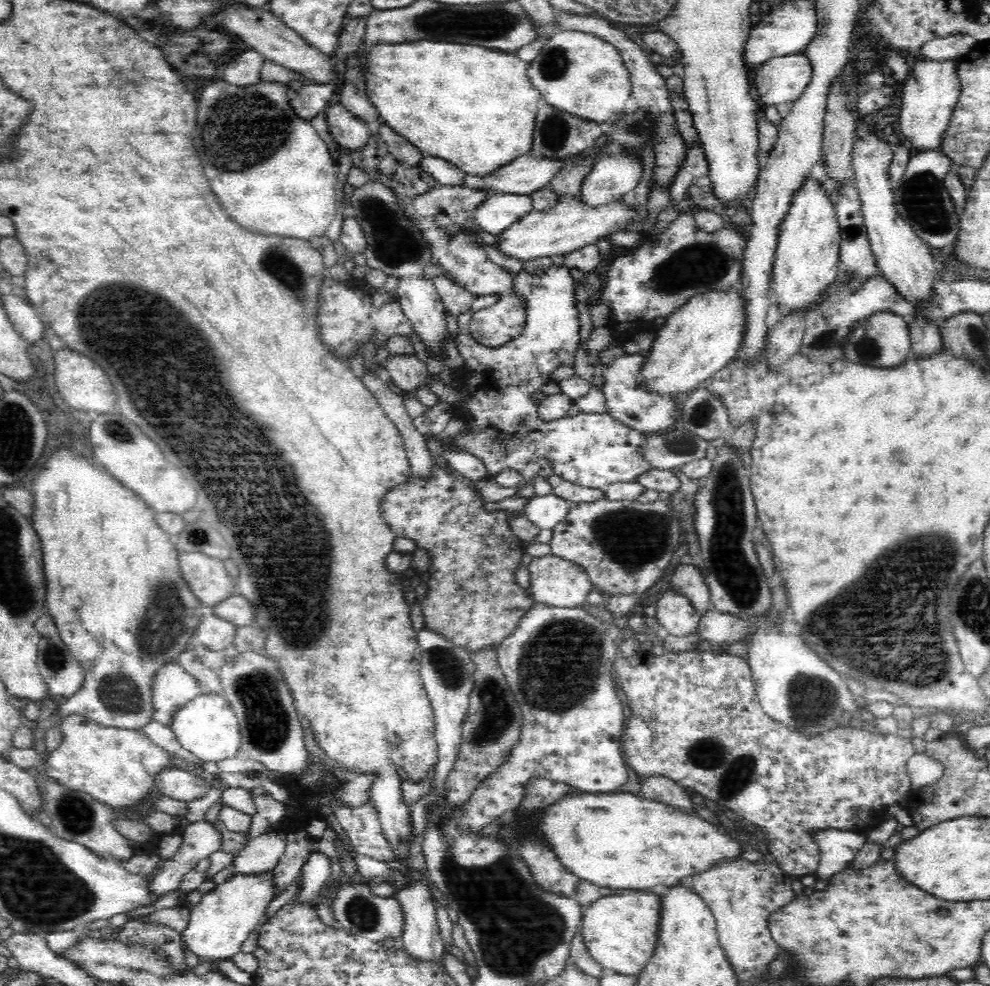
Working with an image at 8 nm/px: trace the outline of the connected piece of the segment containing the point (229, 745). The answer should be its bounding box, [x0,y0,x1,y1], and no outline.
[170,691,241,762]

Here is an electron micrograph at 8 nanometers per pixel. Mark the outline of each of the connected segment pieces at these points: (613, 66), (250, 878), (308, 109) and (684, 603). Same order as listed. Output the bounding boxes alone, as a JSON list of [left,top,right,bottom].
[[528,30,632,123],[181,869,276,960],[290,80,336,121],[651,590,702,636]]

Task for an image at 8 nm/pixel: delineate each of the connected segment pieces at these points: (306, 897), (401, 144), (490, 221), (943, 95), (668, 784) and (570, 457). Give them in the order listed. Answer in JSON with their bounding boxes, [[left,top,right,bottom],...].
[[290,851,330,904],[373,122,423,167],[476,193,532,235],[899,58,962,152],[640,775,692,808],[442,265,653,491]]

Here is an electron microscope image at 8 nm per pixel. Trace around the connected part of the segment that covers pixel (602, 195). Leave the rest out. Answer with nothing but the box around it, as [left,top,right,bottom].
[577,152,642,205]

